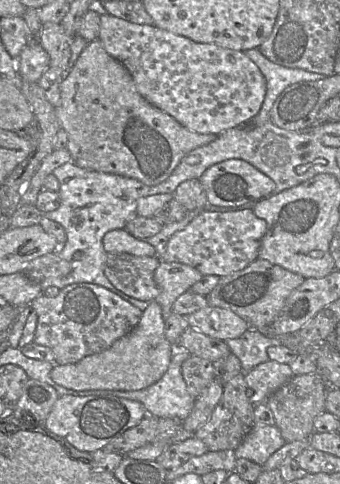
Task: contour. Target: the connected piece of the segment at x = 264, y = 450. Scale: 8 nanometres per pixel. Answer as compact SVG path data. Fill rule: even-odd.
M254 425L234 454L237 459L248 459L262 466L285 443L277 426Z

